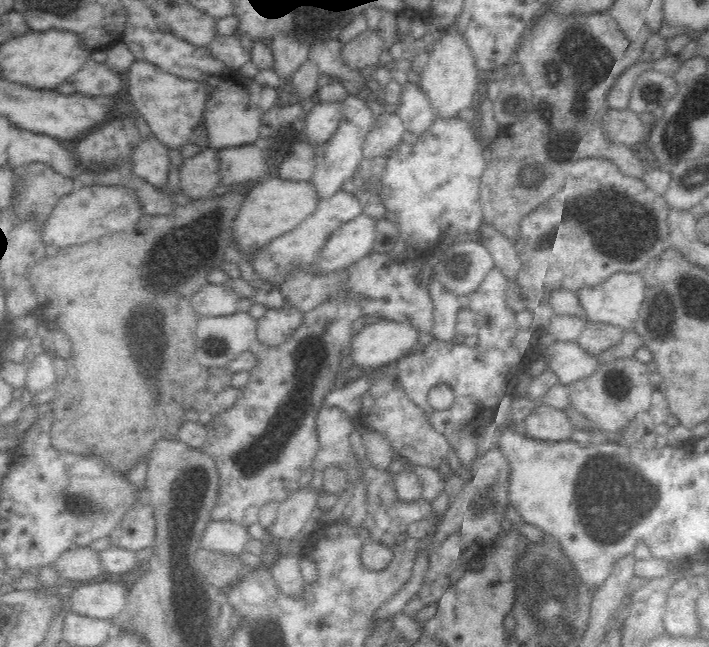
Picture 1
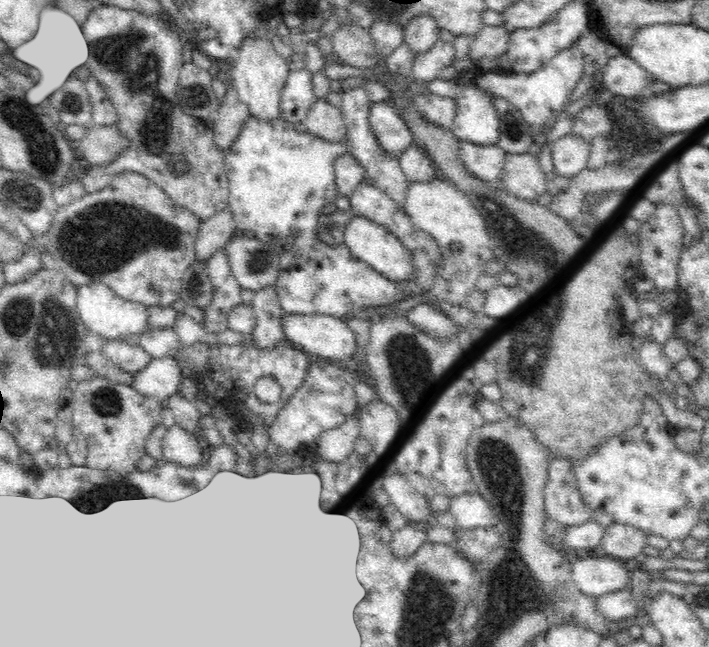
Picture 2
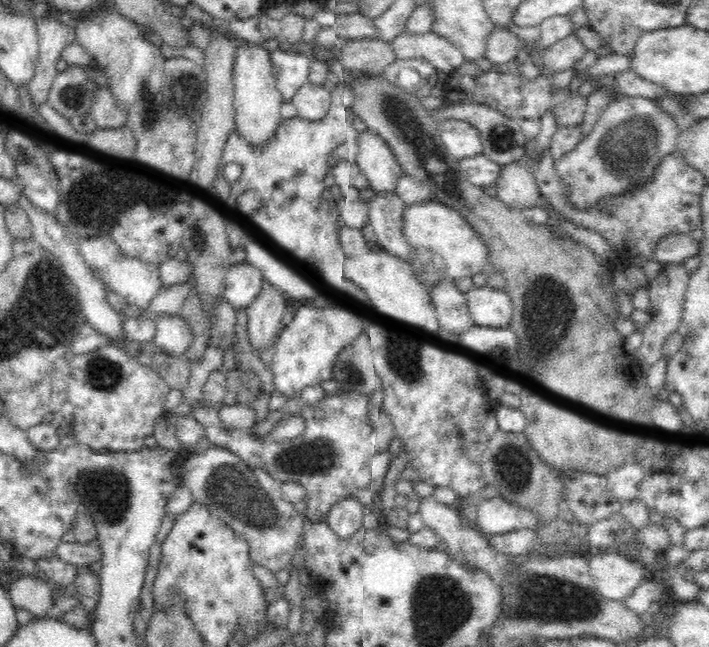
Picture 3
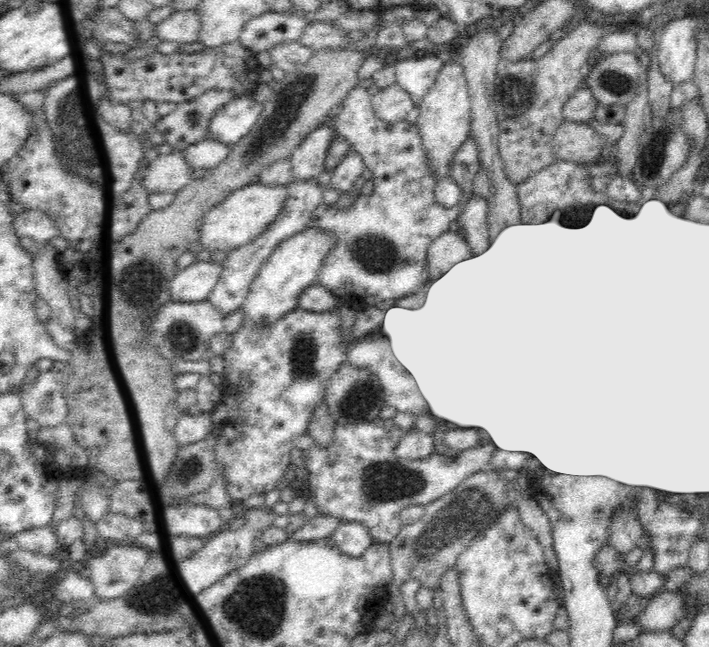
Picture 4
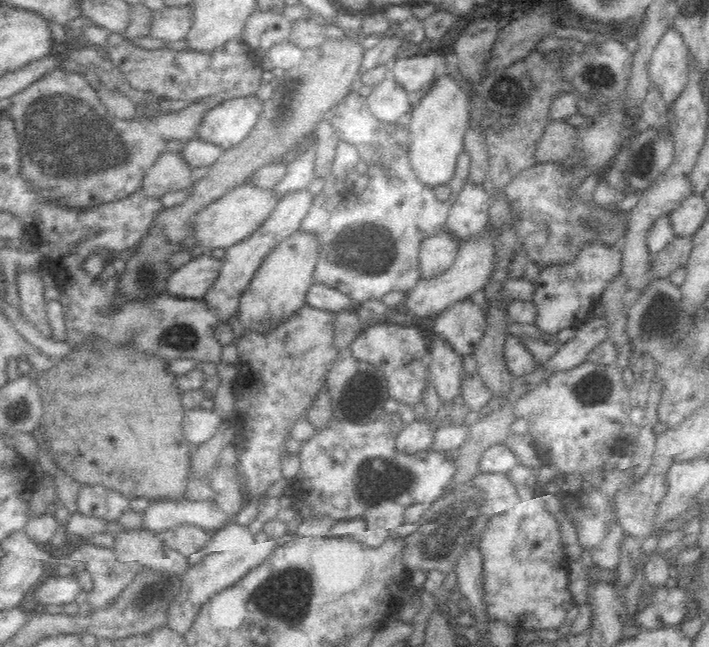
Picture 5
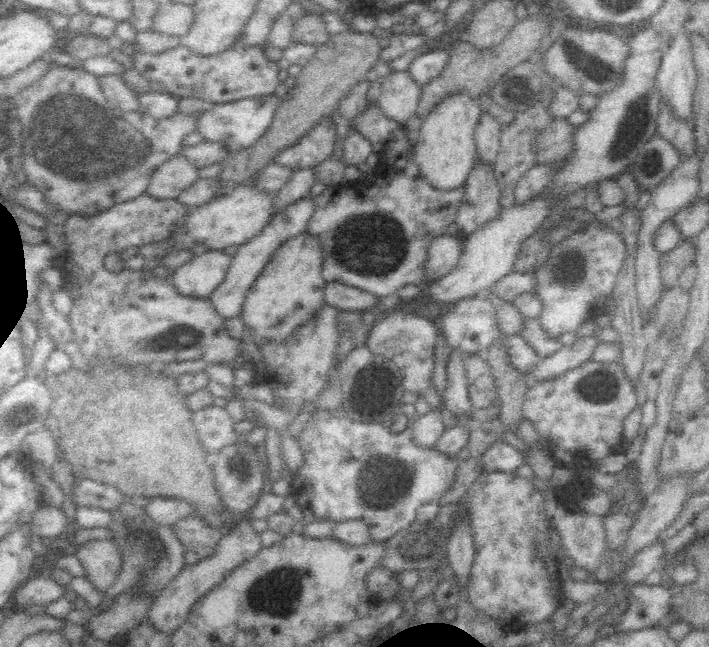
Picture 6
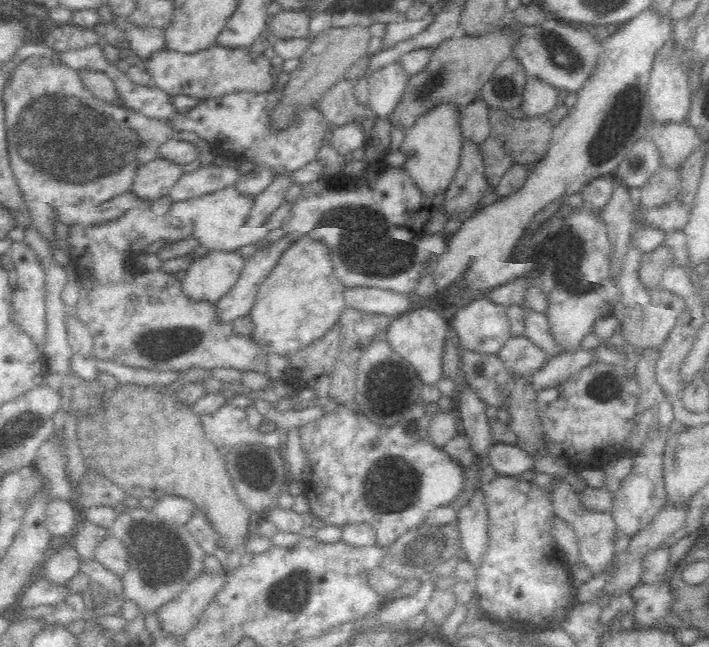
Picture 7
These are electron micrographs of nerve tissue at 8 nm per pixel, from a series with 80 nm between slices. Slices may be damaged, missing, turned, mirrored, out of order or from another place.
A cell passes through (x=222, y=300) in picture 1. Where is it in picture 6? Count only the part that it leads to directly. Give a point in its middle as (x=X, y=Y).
(x=198, y=278)

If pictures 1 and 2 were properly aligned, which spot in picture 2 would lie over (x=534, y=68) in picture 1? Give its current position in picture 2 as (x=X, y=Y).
(x=174, y=60)

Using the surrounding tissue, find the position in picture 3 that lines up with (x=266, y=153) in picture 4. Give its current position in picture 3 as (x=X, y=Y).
(x=429, y=172)

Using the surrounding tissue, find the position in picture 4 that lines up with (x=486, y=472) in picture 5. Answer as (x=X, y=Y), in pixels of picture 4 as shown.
(x=490, y=473)

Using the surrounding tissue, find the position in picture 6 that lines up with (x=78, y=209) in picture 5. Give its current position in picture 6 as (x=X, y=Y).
(x=88, y=208)

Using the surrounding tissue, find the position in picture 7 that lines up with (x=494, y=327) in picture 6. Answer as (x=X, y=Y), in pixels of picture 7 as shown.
(x=507, y=330)

